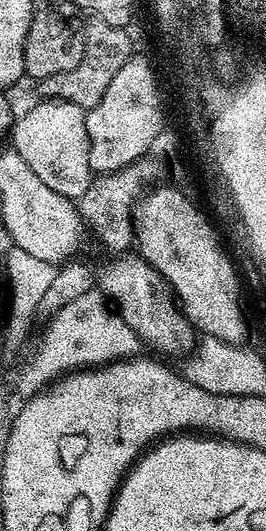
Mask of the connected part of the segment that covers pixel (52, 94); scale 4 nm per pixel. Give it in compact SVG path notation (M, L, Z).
M92 17L89 22L89 25L85 24L82 29L84 34L82 63L78 63L74 71L50 75L39 81L41 98L69 101L85 111L98 107L98 102L102 99L102 95L106 95L106 87L110 87L114 75L118 75L118 71L122 71L122 67L126 67L126 63L134 55L127 28L110 27L110 23L106 23L101 17Z

